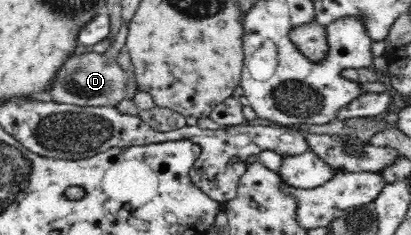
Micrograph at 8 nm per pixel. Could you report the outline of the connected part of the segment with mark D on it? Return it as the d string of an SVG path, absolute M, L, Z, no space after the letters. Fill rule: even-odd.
M97 53L71 55L57 71L47 91L55 103L77 106L113 106L117 107L125 99L125 71L117 64L116 59Z

